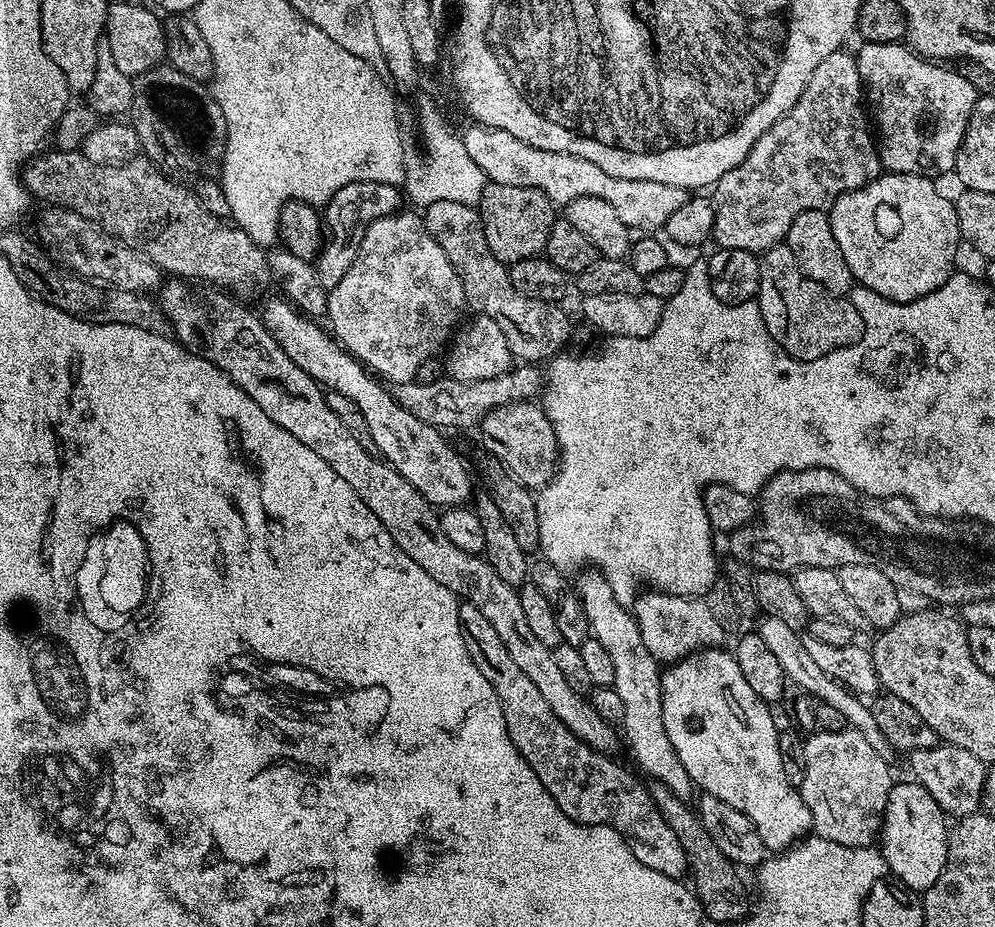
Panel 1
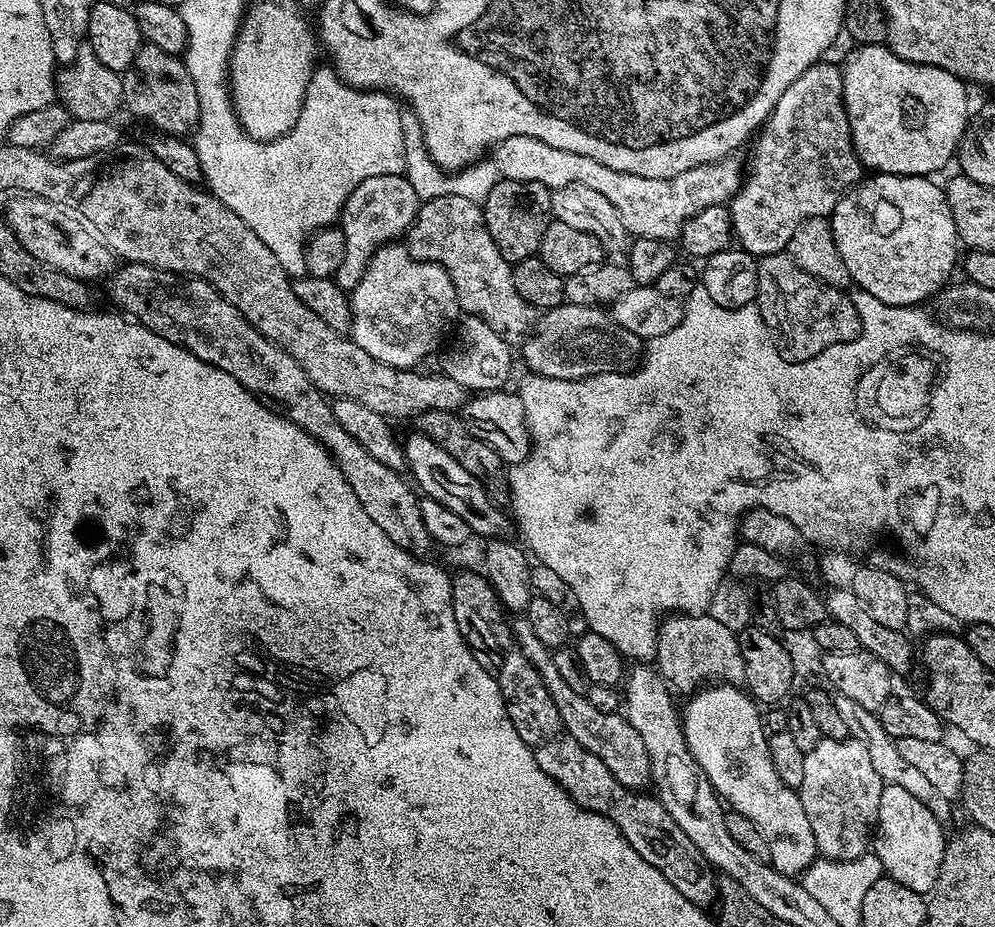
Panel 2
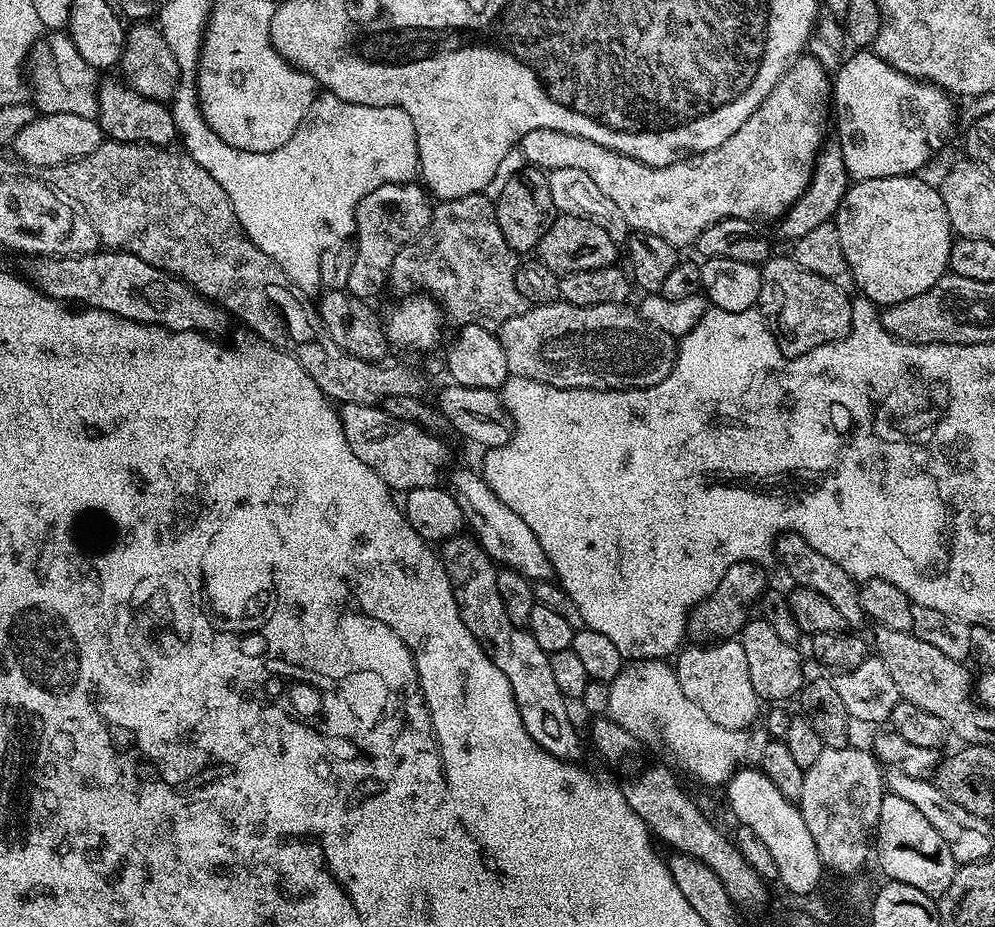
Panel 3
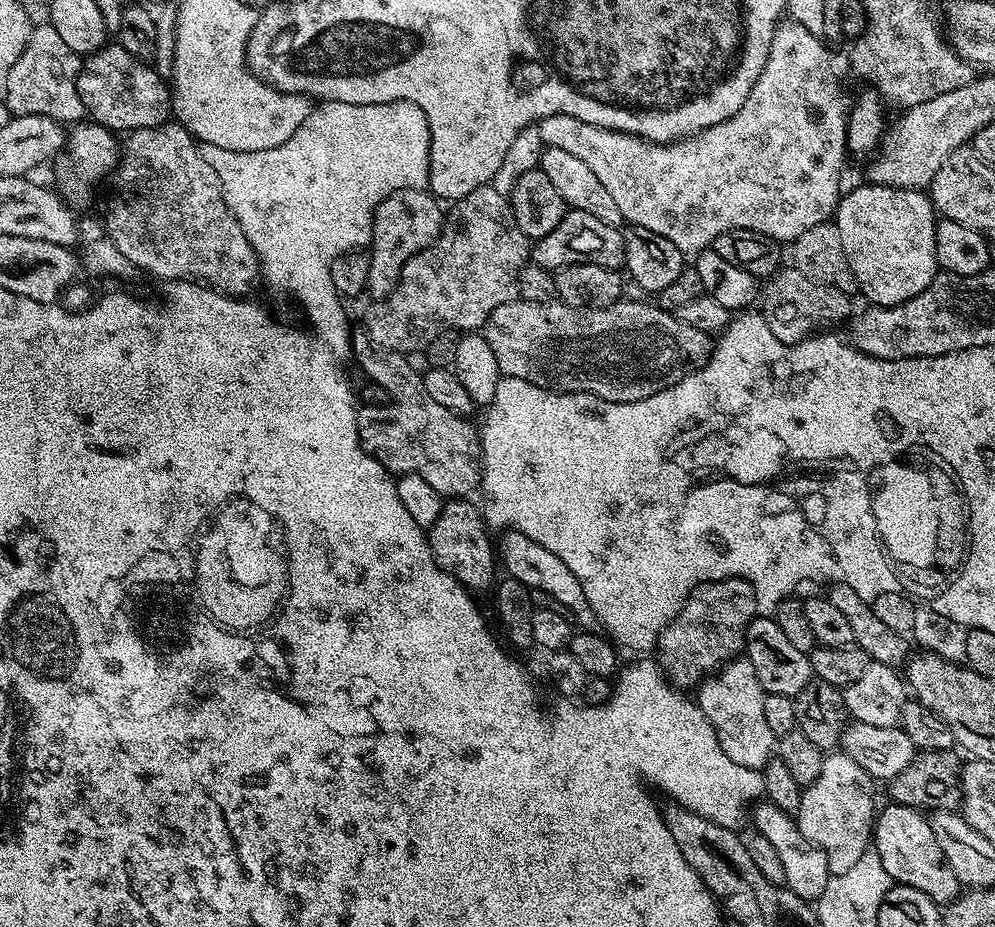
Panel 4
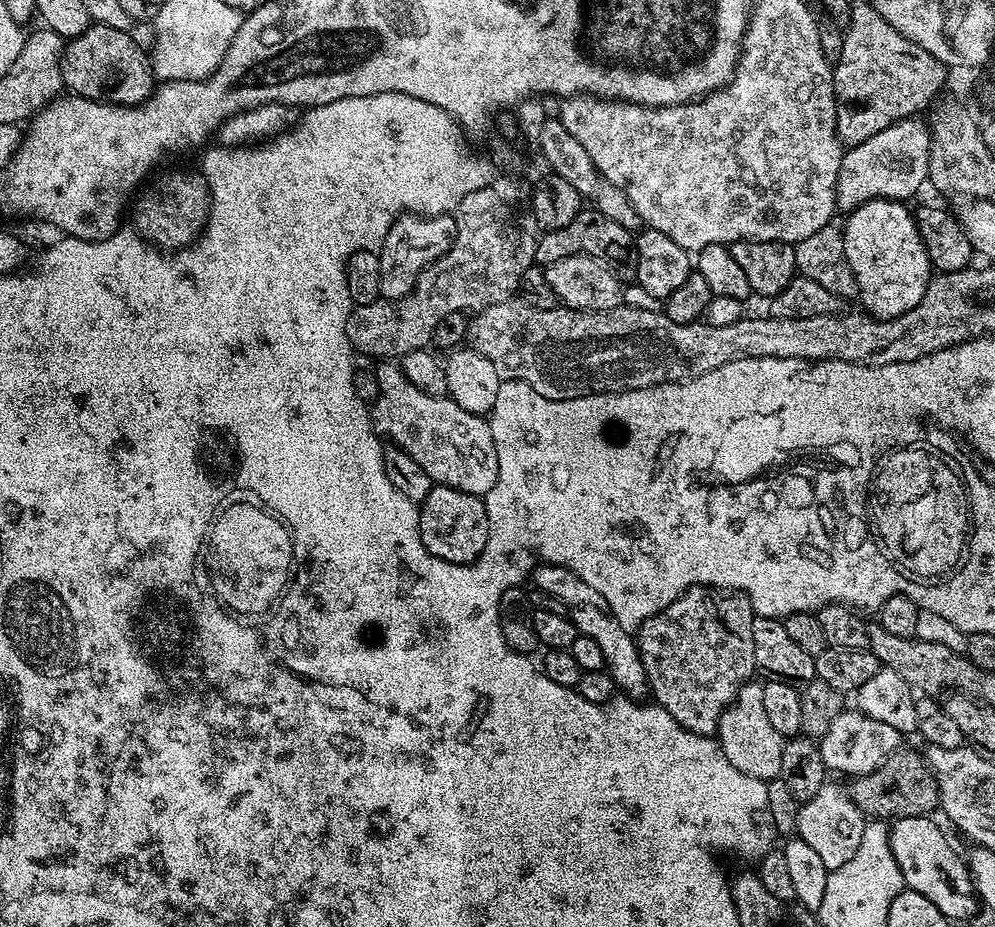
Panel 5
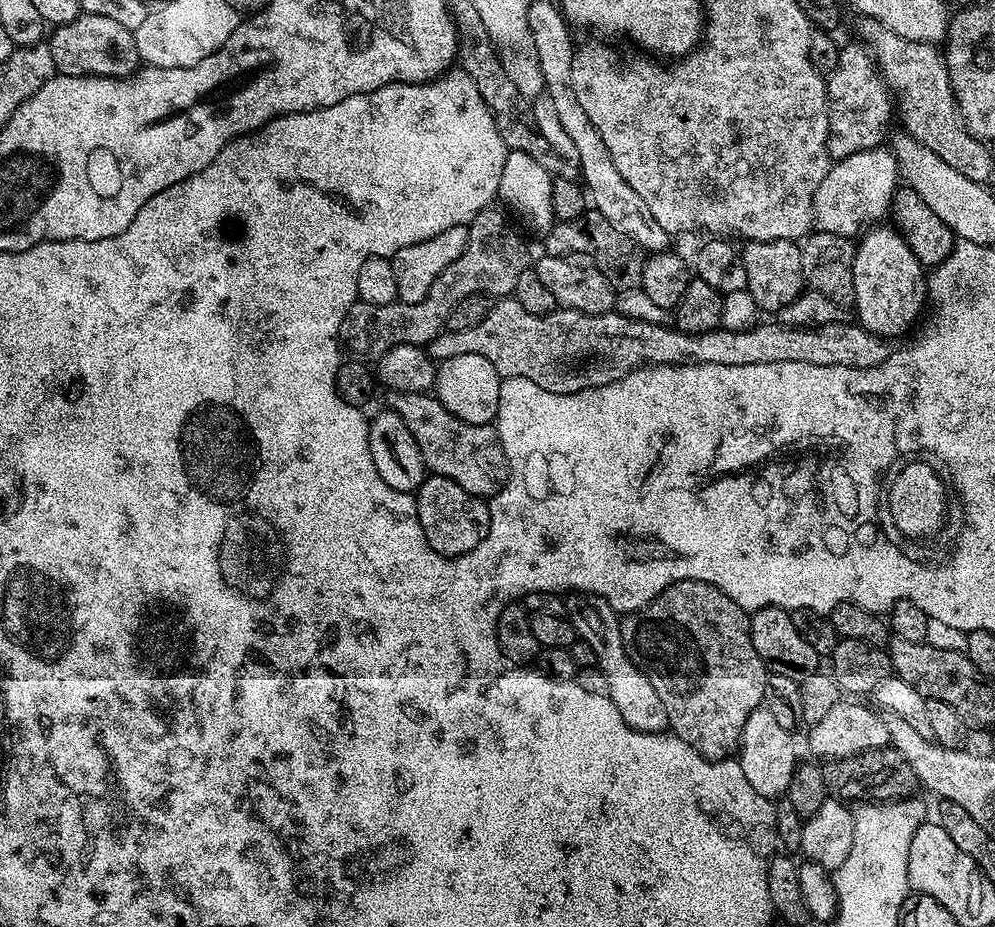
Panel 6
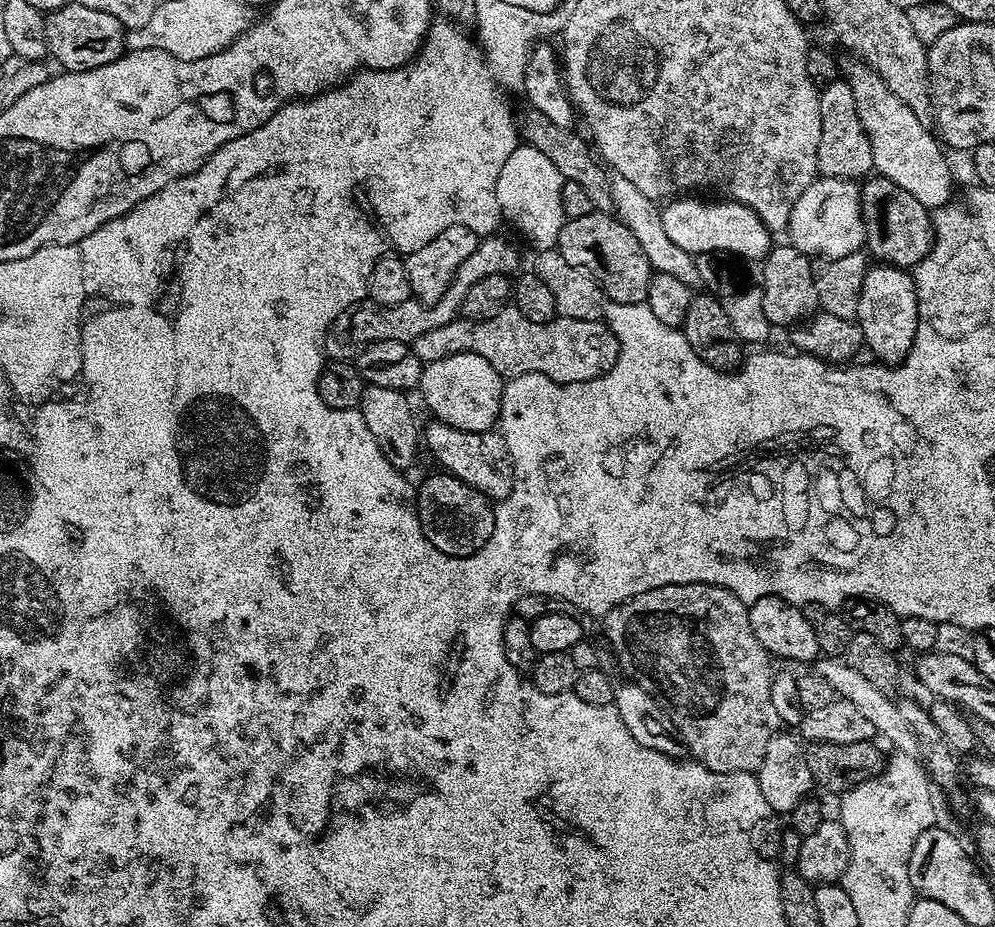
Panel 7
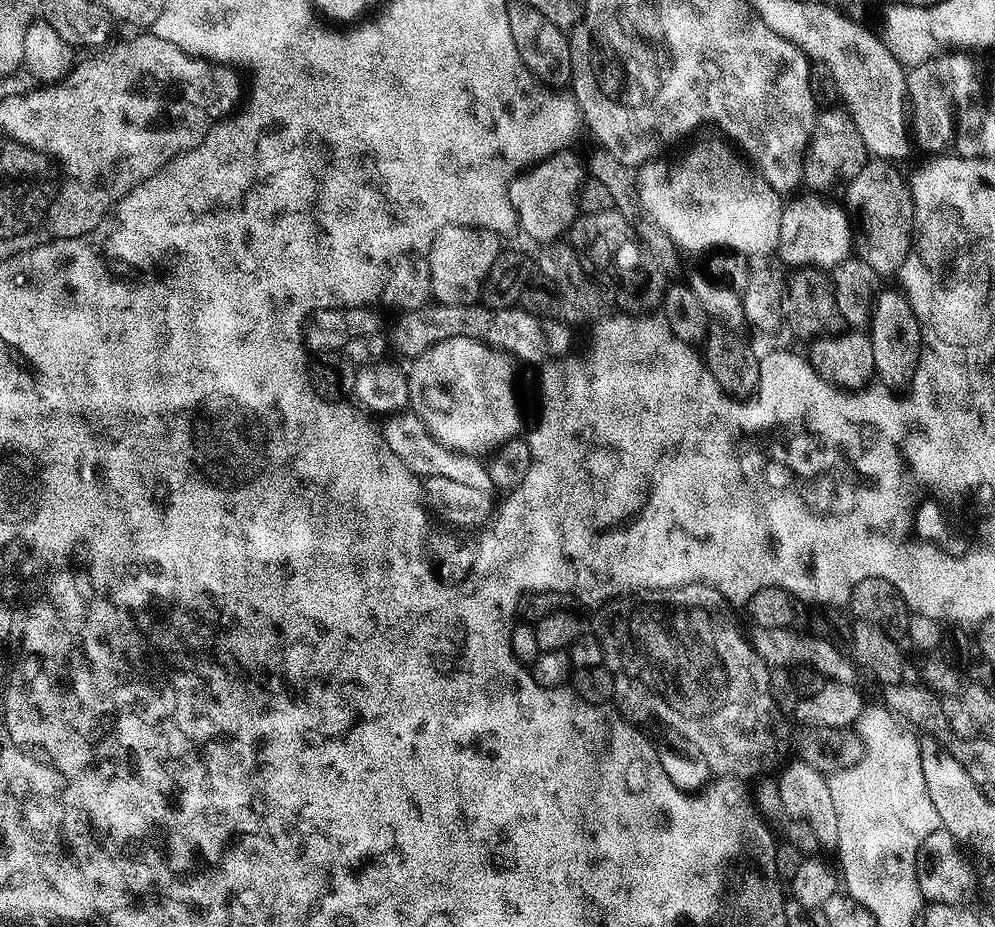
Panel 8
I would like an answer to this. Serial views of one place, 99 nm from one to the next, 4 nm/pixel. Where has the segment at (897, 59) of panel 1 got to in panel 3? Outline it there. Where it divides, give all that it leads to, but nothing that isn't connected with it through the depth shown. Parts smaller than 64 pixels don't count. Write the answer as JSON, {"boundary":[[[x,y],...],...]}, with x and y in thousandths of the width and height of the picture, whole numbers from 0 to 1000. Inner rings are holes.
{"boundary":[[[857,55],[844,72],[839,74],[835,92],[834,112],[838,118],[839,150],[844,156],[850,183],[857,195],[924,187],[924,181],[948,157],[949,150],[957,142],[957,128],[961,125],[960,119],[957,118],[958,105],[942,91],[920,86],[898,76],[885,60],[881,60],[879,55]]]}

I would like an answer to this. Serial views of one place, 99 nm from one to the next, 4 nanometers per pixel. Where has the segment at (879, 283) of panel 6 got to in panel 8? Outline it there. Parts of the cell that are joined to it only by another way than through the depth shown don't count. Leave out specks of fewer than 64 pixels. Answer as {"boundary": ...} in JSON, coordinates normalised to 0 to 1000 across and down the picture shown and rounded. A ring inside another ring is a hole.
{"boundary":[[[881,314],[876,326],[876,344],[873,345],[870,360],[878,373],[878,406],[885,414],[897,421],[909,421],[919,408],[919,399],[925,385],[925,348],[921,346],[919,334],[908,315]]]}

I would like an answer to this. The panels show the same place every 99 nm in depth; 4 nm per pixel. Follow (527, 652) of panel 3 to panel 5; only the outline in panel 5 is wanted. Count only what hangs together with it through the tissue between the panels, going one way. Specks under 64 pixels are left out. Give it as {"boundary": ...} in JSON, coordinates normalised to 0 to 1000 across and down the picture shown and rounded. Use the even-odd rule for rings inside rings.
{"boundary":[[[439,522],[420,544],[420,573],[424,589],[434,600],[457,608],[476,608],[488,593],[491,547],[483,536]]]}

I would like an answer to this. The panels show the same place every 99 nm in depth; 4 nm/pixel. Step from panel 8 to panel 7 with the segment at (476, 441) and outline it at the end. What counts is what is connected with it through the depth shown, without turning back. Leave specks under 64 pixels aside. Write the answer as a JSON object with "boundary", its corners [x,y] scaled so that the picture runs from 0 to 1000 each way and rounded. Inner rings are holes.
{"boundary":[[[475,380],[452,382],[434,393],[426,393],[420,424],[439,454],[466,465],[491,464],[503,452],[503,430],[507,410],[503,401]]]}

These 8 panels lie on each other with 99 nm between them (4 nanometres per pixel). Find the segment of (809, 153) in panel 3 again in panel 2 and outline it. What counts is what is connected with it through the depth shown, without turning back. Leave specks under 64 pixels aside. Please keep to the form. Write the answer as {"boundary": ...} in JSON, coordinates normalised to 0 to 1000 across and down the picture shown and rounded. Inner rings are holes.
{"boundary":[[[532,147],[509,149],[498,156],[496,174],[504,191],[509,194],[545,196],[554,204],[574,198],[594,201],[596,205],[601,205],[601,209],[605,209],[605,214],[612,216],[617,227],[621,227],[625,244],[629,244],[636,256],[661,257],[672,261],[678,260],[685,244],[689,244],[694,233],[710,227],[710,222],[731,221],[746,197],[746,177],[740,170],[704,177],[668,194],[658,194],[613,183],[613,179],[605,179],[605,175],[599,175],[589,166],[561,162],[561,157],[549,157],[549,153]]]}

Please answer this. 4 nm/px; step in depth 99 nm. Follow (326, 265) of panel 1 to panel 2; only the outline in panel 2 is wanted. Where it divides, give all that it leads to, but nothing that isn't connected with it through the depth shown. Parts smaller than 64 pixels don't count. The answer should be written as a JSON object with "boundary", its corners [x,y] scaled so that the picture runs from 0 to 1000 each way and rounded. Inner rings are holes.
{"boundary":[[[380,188],[356,201],[352,214],[348,214],[340,238],[340,245],[346,249],[348,257],[348,274],[336,299],[340,310],[347,313],[358,310],[364,296],[368,296],[368,287],[378,269],[385,263],[401,260],[409,251],[422,230],[423,219],[406,188]]]}

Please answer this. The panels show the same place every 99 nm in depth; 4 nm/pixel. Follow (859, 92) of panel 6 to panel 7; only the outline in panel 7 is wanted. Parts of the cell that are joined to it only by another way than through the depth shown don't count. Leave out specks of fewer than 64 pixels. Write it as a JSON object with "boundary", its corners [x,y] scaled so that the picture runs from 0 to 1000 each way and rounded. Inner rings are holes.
{"boundary":[[[840,84],[827,92],[824,101],[826,119],[826,149],[822,153],[822,175],[824,190],[840,190],[844,194],[868,192],[877,184],[874,149],[870,149],[862,119],[858,114],[858,101],[851,85]]]}

